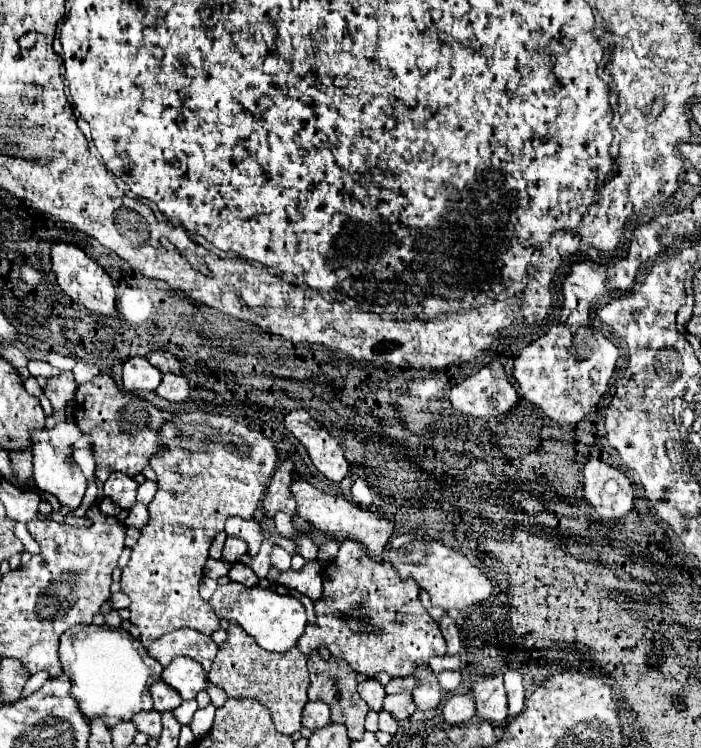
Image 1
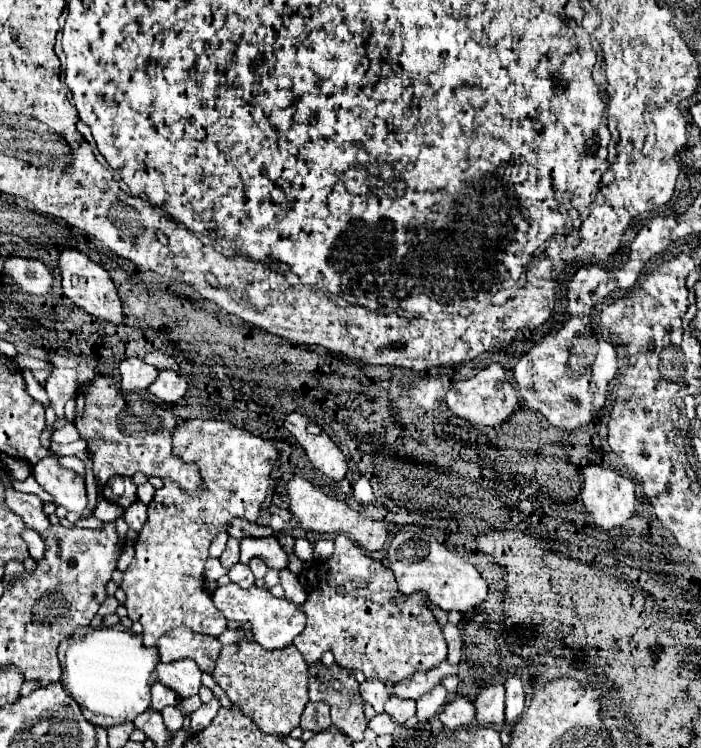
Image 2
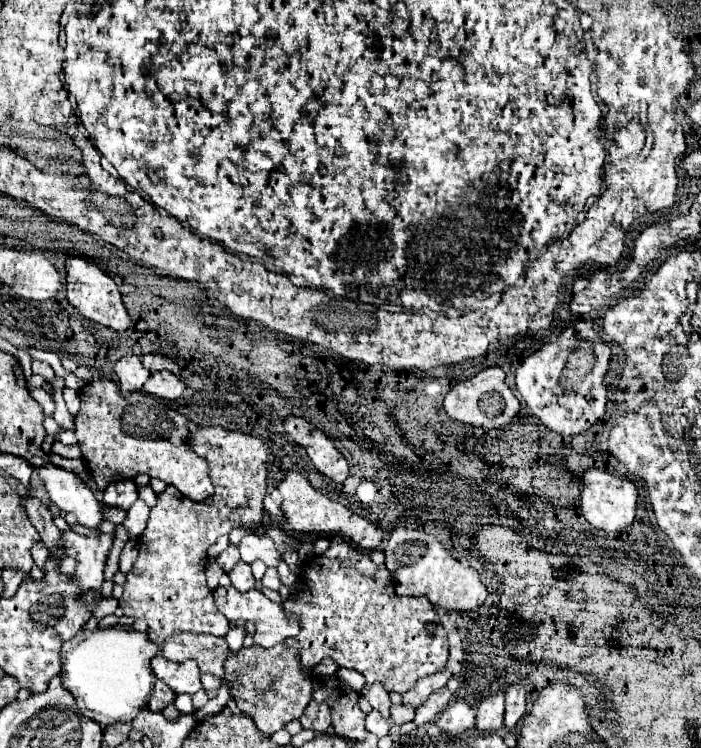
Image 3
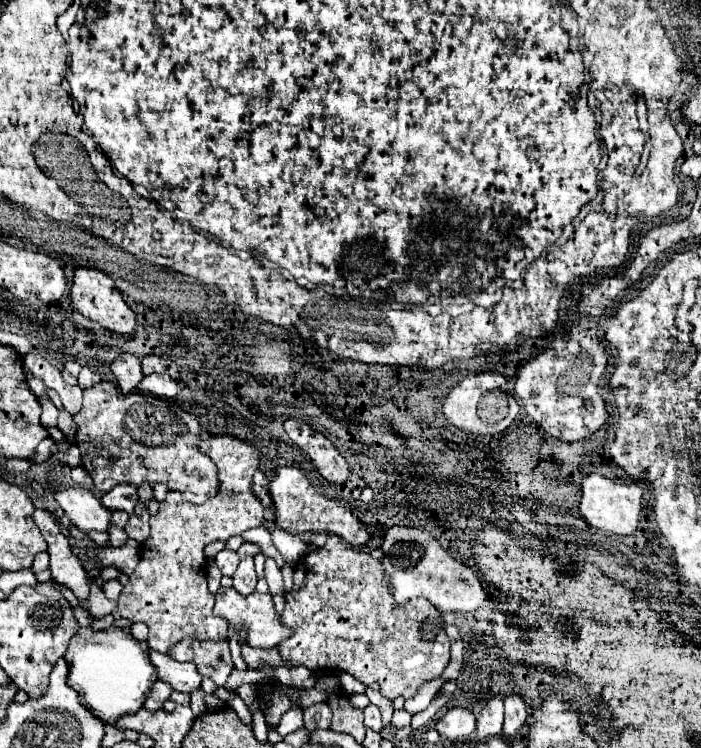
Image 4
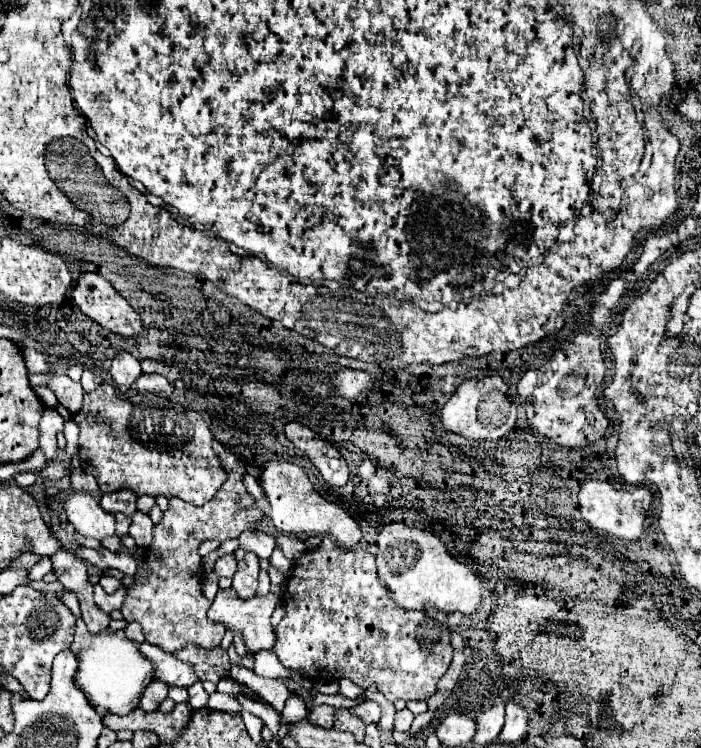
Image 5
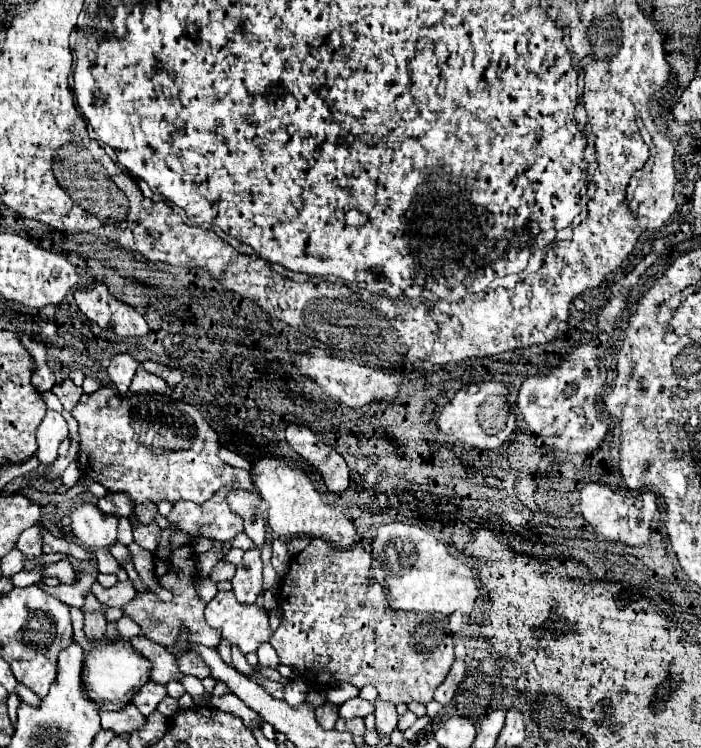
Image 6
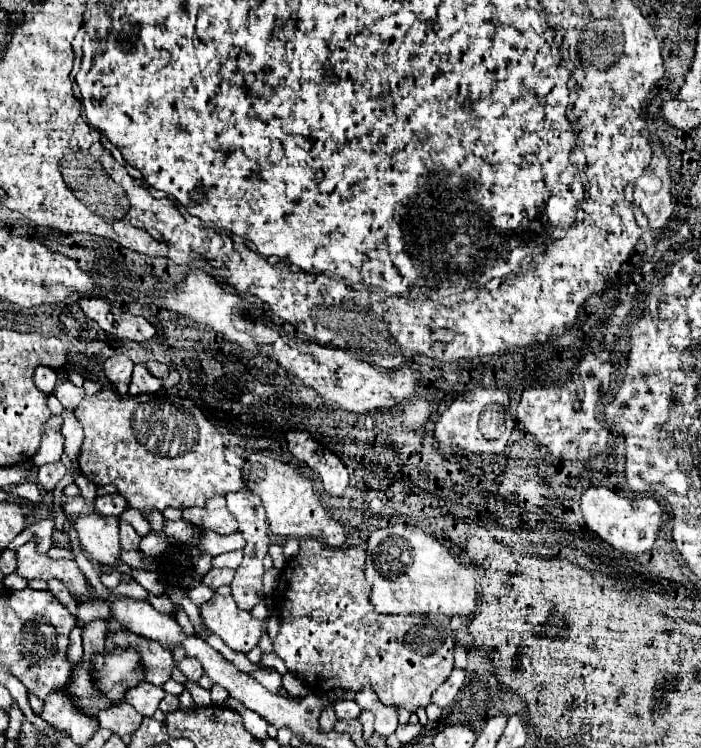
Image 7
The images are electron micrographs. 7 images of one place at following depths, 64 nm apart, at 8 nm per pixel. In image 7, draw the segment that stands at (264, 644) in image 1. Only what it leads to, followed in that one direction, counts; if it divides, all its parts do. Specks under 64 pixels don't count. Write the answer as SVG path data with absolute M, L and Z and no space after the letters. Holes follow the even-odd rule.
M214 596L200 606L204 624L234 652L248 654L266 632L266 622L236 606L232 596Z

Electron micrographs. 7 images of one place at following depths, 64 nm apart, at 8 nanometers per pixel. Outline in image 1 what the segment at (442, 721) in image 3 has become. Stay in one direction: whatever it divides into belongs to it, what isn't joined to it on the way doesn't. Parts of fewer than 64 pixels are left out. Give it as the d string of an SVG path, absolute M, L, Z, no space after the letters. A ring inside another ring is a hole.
M456 694L456 696L450 696L442 708L442 714L444 714L444 720L448 724L464 724L468 722L474 714L476 714L476 708L474 708L474 700L466 694Z

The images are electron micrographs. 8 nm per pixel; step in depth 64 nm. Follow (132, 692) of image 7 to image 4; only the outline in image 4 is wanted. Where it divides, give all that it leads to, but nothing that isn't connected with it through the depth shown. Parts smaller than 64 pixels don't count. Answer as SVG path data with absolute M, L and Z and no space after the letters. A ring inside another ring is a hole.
M158 680L158 682L152 686L152 692L150 692L150 696L148 696L148 700L146 700L144 708L146 708L146 710L150 710L150 712L160 710L160 708L164 706L164 702L170 698L170 694L172 694L170 684L164 684L164 682L160 682L160 680Z

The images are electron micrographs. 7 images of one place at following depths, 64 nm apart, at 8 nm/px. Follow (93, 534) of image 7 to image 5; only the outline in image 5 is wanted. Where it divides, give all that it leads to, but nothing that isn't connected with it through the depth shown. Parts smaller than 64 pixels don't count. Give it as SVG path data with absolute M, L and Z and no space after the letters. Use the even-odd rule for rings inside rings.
M72 492L62 496L62 500L68 520L74 524L78 534L96 540L114 536L114 514L108 514L88 492Z

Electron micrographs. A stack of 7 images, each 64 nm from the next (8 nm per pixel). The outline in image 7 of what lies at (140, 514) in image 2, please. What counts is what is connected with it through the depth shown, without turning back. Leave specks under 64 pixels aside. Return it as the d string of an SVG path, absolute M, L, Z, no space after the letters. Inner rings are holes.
M150 530L146 536L140 538L140 550L148 556L160 556L164 554L164 534Z

